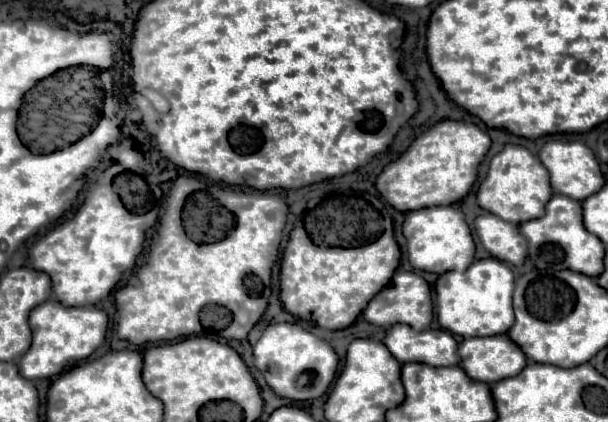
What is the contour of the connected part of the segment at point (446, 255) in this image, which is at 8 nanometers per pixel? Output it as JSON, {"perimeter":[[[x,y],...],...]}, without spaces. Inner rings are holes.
{"perimeter":[[[437,205],[407,213],[407,219],[403,223],[403,235],[409,247],[409,261],[415,269],[441,275],[447,271],[465,271],[465,267],[469,267],[475,259],[471,229],[465,221],[463,211],[455,205]]]}

